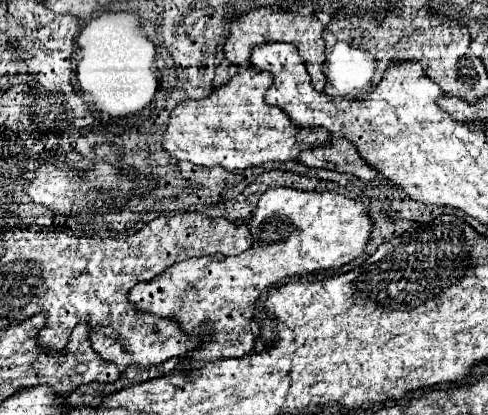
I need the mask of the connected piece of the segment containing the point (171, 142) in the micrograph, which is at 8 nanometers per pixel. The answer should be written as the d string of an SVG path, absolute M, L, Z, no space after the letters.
M246 68L246 70L240 70L228 84L218 88L212 96L202 98L202 100L186 100L186 102L178 104L174 108L172 118L168 122L168 128L164 132L162 148L166 152L170 152L170 156L176 158L176 160L188 160L192 164L208 166L208 168L222 166L222 168L226 168L230 172L236 172L236 174L246 170L246 168L262 166L262 164L272 162L272 160L282 160L282 162L298 160L300 152L322 144L326 132L324 130L308 132L304 128L298 128L290 122L286 112L282 112L276 106L268 106L264 102L264 94L270 86L272 86L270 72L260 72L260 70L254 70L254 68Z

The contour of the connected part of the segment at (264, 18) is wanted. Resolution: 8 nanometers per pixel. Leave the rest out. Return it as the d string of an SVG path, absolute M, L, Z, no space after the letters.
M256 8L256 10L250 10L248 14L244 14L242 18L234 20L232 26L230 26L230 32L232 36L228 38L226 46L224 46L224 54L226 58L232 62L232 64L242 64L242 62L248 62L250 60L250 54L256 46L260 44L266 44L266 42L288 42L288 44L294 44L298 48L298 54L304 58L304 64L306 64L306 70L312 78L312 86L322 92L324 90L324 84L326 84L326 78L322 74L322 62L324 62L324 38L322 38L322 22L316 18L316 16L300 16L300 14L294 14L294 12L276 12L272 8Z

